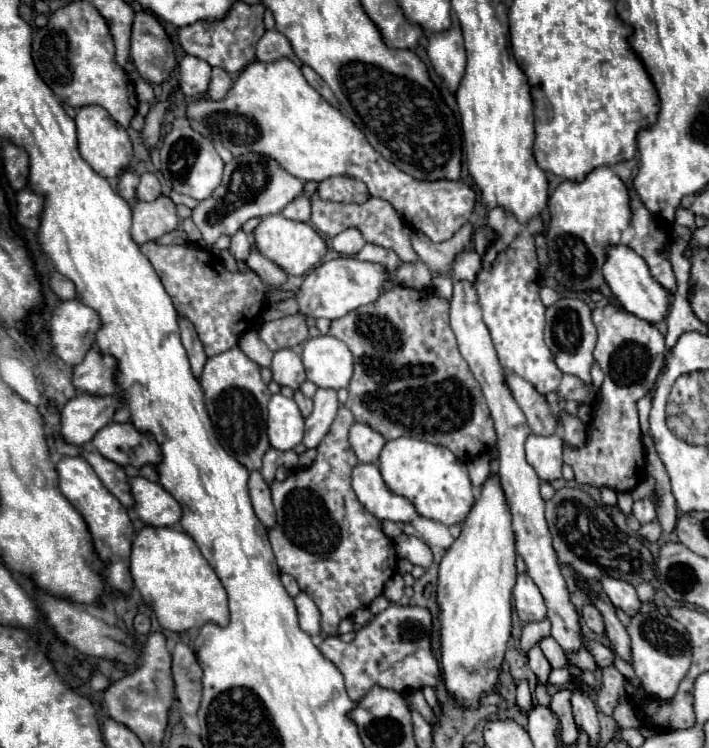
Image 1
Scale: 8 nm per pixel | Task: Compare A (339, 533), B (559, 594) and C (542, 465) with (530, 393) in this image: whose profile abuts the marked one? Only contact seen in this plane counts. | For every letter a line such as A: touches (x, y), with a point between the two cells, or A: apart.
A: apart
B: touches (516, 402)
C: touches (544, 434)

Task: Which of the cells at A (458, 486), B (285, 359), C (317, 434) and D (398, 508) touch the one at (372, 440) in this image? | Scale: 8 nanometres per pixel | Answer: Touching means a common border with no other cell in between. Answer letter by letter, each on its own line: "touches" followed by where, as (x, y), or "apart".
A: touches (379, 452)
B: apart
C: apart
D: touches (367, 462)

